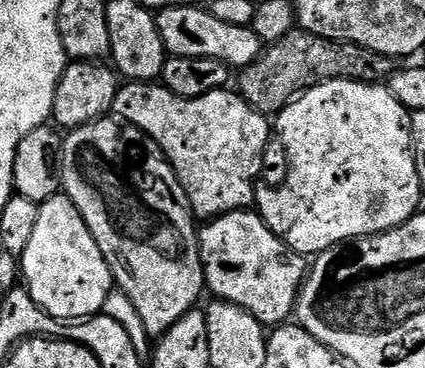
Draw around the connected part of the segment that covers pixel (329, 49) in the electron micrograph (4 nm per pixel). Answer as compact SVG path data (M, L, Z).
M296 30L285 34L285 38L266 45L259 57L238 73L237 91L257 111L278 114L296 96L302 96L319 84L330 80L359 80L363 84L383 84L390 81L396 68L396 61L392 57L377 54L365 46Z

